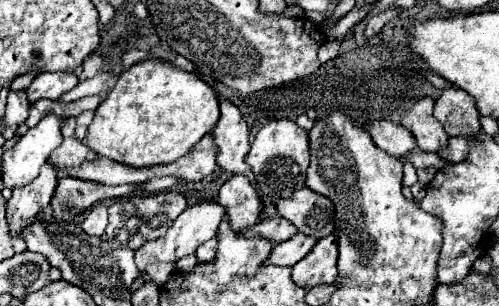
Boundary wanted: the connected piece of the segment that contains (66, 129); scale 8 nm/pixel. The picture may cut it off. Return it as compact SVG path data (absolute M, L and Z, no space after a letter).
M69 117L65 120L62 127L62 144L50 154L50 162L60 168L60 170L68 170L68 168L80 168L80 164L84 164L84 160L96 160L96 154L76 138L75 134L76 120L75 117Z

